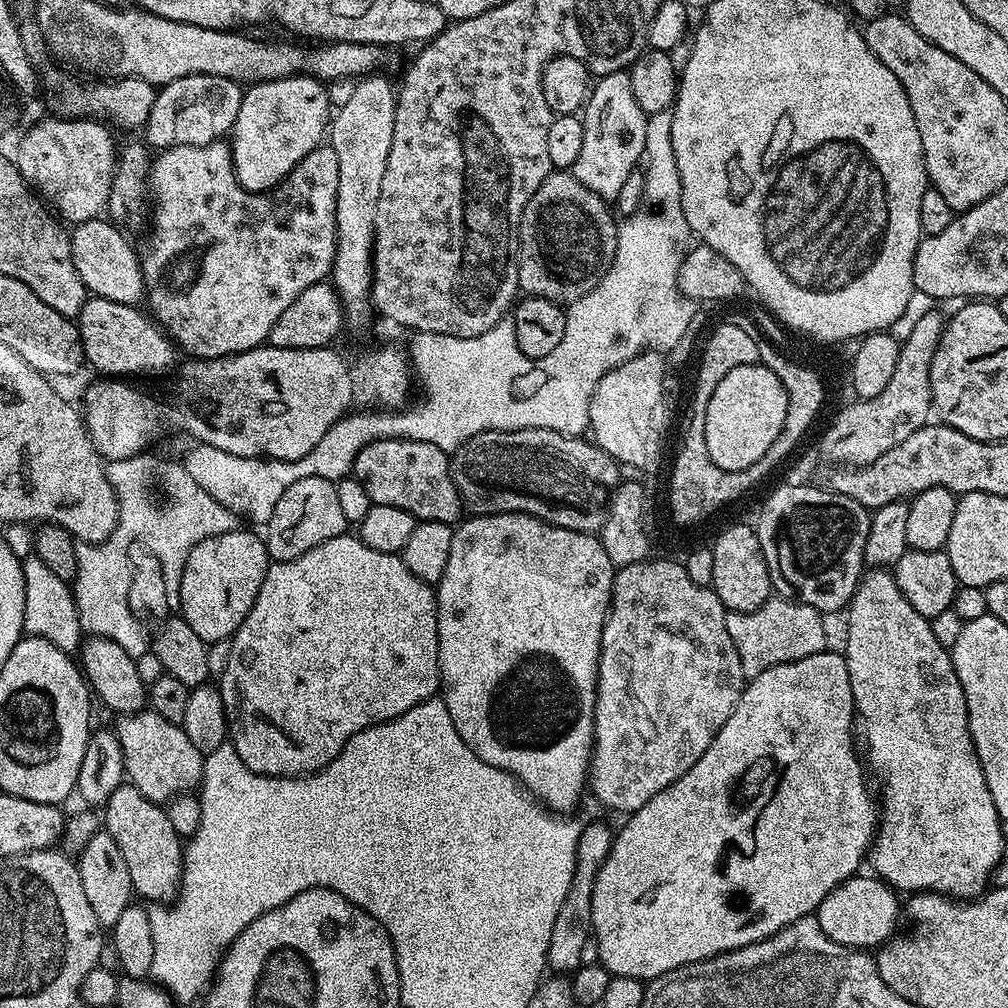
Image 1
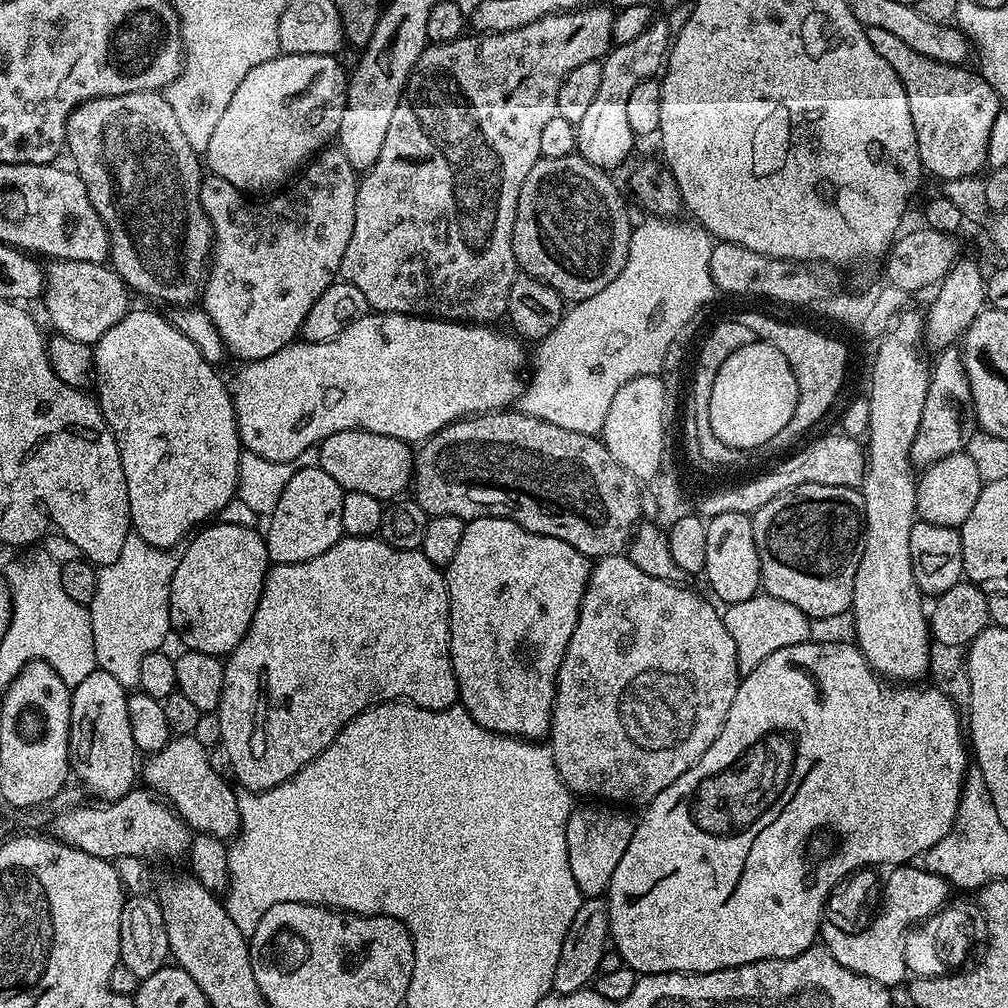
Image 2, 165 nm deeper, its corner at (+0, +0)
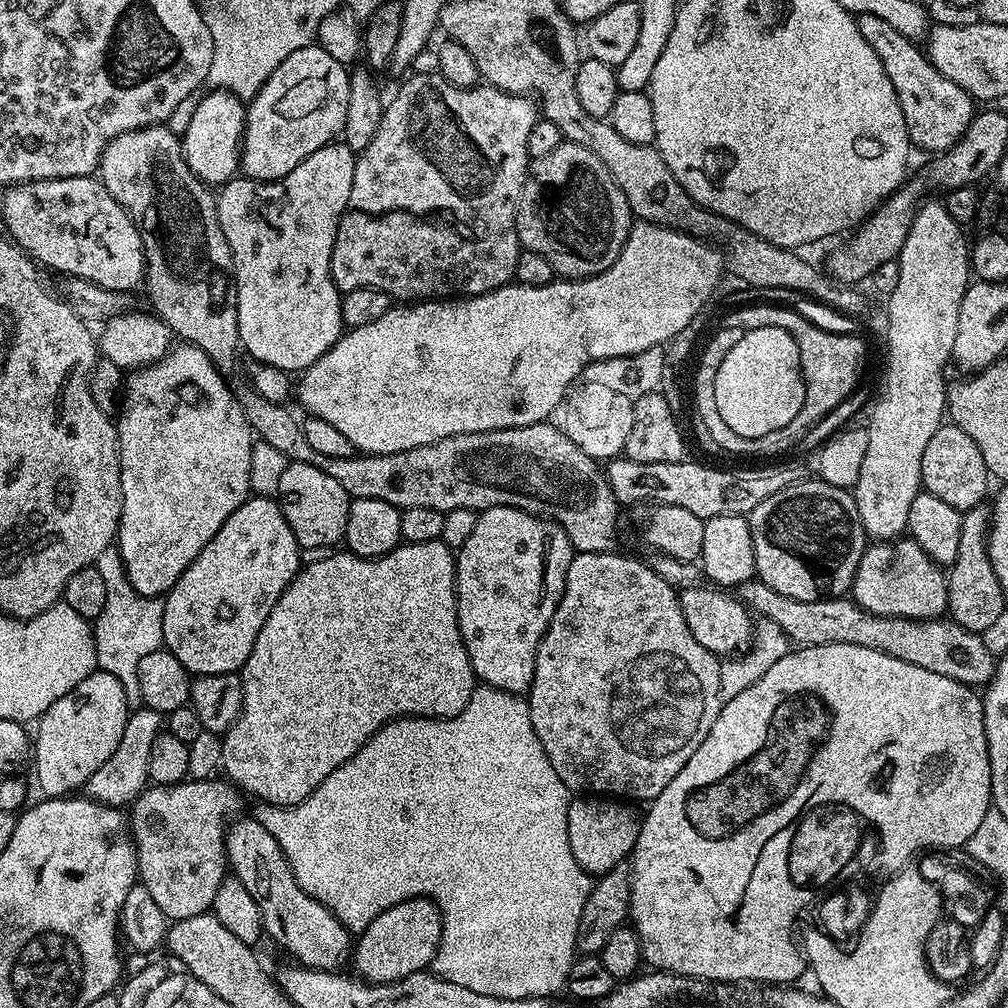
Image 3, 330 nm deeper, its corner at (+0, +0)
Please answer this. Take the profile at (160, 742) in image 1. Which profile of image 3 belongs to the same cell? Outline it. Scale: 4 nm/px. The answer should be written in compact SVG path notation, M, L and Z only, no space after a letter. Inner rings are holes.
M259 818L240 819L233 819L229 823L228 830L224 833L224 849L228 855L231 875L240 879L242 886L246 886L246 890L250 890L250 898L254 898L254 902L258 902L260 913L264 919L265 933L269 937L272 935L296 959L293 961L297 965L321 970L343 969L343 964L349 963L350 953L354 947L354 940L348 929L342 922L338 922L338 918L329 908L322 906L322 902L310 898L310 894L306 894L306 890L302 890L302 886L298 886L286 854L282 854L282 846L278 846L274 834L270 834L270 830L266 830L266 826L262 826Z

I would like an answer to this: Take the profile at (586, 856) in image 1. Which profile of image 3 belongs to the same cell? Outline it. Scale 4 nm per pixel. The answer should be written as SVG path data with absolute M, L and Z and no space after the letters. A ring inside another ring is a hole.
M576 798L568 805L568 837L570 850L574 854L574 862L582 866L589 876L598 878L606 874L606 870L614 870L614 866L625 863L632 855L632 848L640 833L641 813L635 812L633 805L621 802L616 798Z

